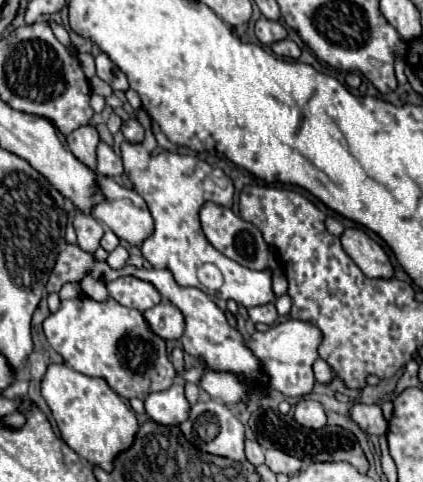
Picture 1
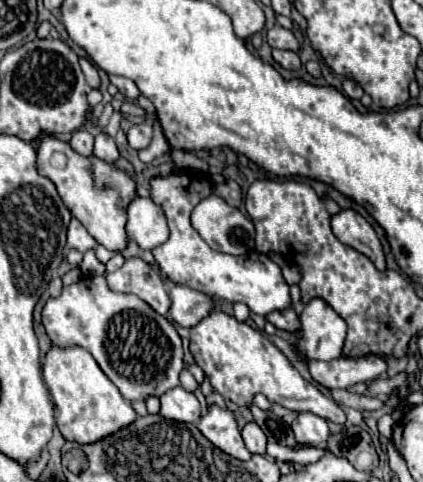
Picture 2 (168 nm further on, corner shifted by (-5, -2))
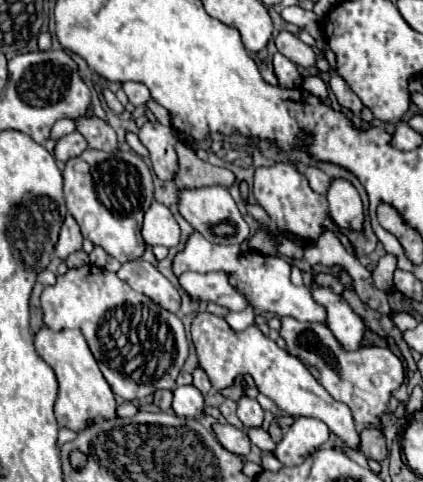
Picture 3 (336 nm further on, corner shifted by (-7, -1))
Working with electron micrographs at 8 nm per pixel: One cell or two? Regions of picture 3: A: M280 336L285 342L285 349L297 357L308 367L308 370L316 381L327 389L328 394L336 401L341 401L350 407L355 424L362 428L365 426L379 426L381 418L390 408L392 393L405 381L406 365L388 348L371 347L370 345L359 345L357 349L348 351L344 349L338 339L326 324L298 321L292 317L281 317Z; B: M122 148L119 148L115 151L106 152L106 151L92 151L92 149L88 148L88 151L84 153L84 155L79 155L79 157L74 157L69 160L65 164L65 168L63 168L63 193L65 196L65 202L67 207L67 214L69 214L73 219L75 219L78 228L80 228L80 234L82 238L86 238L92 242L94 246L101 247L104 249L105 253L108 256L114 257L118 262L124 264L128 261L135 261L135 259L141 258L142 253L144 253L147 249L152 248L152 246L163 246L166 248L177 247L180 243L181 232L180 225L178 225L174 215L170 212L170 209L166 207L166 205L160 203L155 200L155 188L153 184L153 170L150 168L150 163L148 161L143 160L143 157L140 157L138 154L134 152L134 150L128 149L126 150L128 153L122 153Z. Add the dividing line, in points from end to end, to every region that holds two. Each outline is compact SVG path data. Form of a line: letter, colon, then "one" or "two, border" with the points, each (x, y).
A: one
B: two, border (154, 199), (144, 213), (141, 225), (140, 234), (146, 246)

